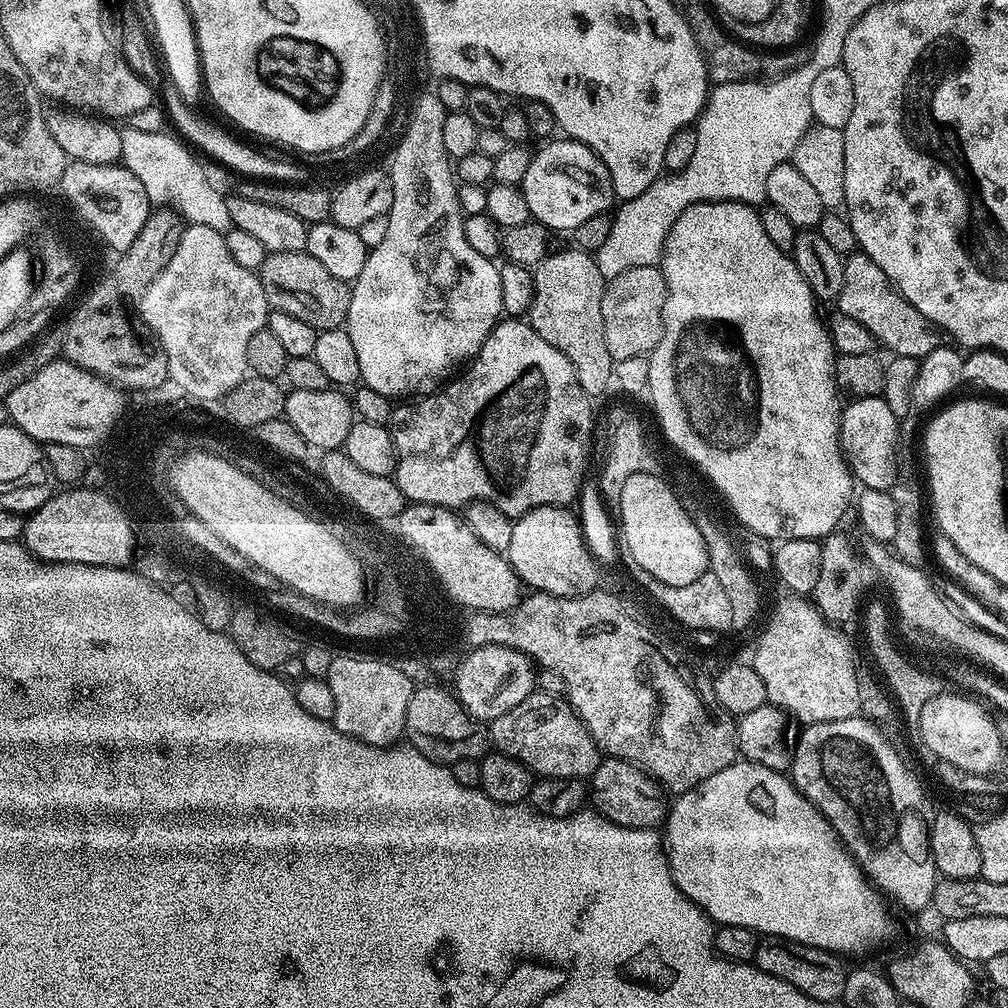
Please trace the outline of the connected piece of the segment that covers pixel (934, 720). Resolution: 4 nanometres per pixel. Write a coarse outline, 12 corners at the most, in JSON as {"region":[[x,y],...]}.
{"region":[[941,694],[918,736],[957,773],[999,769],[997,721],[983,703]]}

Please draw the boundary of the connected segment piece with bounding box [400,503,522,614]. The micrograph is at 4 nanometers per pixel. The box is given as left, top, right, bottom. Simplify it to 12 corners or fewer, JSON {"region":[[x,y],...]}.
{"region":[[409,503],[405,535],[472,612],[511,612],[520,575],[459,511]]}

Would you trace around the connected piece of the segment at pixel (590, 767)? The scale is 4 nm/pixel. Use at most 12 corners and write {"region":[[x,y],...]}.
{"region":[[539,690],[491,721],[495,751],[540,778],[602,759],[567,699]]}

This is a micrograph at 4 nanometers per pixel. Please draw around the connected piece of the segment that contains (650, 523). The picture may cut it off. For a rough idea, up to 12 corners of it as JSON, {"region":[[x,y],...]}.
{"region":[[626,478],[618,528],[632,564],[666,586],[708,568],[667,479]]}

